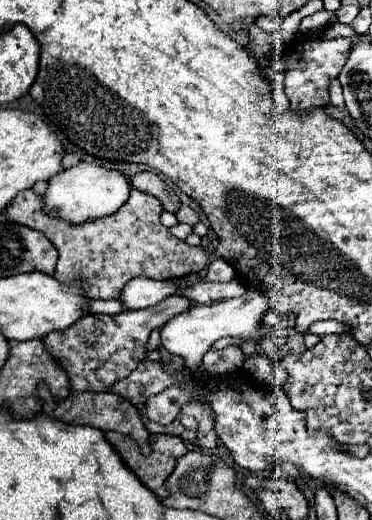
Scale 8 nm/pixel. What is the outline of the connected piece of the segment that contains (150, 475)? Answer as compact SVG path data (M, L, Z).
M105 432L105 438L113 444L123 462L137 476L141 476L145 486L159 496L159 500L163 500L169 494L165 490L165 480L173 472L177 458L187 452L187 446L179 436L169 436L169 434L151 436L153 452L149 456L141 454L139 444L135 444L131 436L123 436L121 432Z

